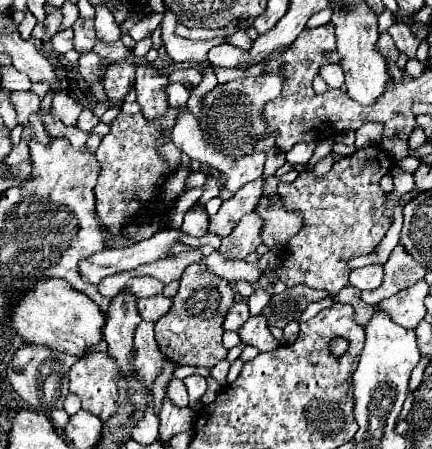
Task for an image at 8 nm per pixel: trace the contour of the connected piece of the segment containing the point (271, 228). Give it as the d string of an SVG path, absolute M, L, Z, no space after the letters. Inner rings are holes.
M279 195L275 197L261 197L255 211L265 219L265 227L261 231L263 243L275 252L282 252L287 247L287 241L301 229L301 215L289 213L283 207Z

